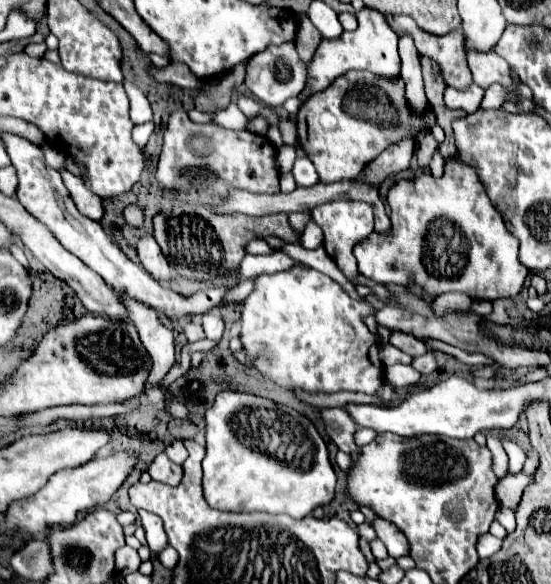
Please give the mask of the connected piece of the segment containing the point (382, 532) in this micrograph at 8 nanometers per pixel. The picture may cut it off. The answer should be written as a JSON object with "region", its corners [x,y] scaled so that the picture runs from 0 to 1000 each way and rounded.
{"region":[[[682,889],[675,896],[686,923],[701,933],[704,940],[704,950],[711,954],[730,954],[730,950],[740,950],[740,926],[733,923],[733,916],[708,896],[708,892],[697,892],[697,889]]]}

